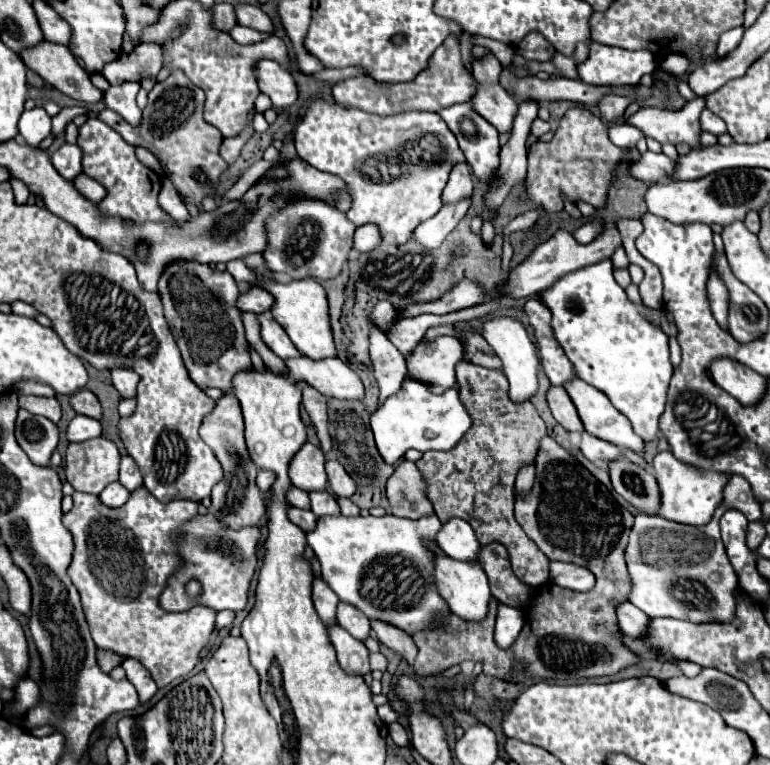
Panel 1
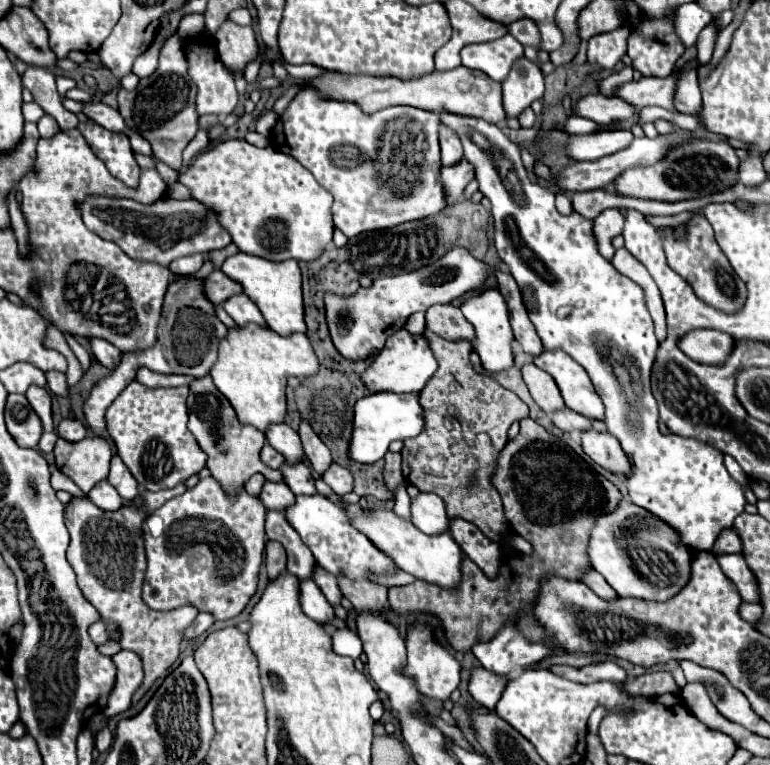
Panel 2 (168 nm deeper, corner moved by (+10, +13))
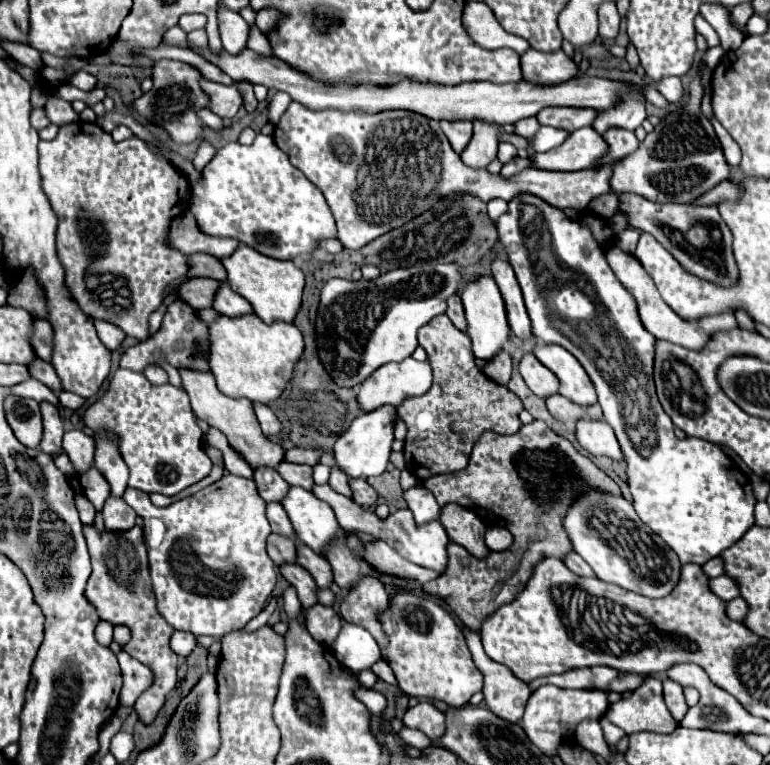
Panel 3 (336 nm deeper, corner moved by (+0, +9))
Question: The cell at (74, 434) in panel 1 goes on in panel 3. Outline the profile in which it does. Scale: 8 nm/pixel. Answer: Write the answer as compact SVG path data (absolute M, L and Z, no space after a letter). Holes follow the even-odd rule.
M81 431L65 433L63 451L69 455L69 459L73 463L73 469L75 469L73 479L79 479L81 473L87 473L91 469L95 447L93 447L93 439L87 437L85 433L81 433Z

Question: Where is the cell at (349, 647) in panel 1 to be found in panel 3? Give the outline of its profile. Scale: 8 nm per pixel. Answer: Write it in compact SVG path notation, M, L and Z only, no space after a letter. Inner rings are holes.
M281 563L279 571L297 589L299 601L303 603L303 607L311 607L311 605L317 603L315 601L315 589L317 589L317 585L315 585L313 577L301 565L297 565L297 563Z

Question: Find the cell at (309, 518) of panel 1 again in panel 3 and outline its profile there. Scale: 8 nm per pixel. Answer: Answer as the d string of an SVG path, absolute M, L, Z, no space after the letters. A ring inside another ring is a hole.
M273 467L253 469L253 481L257 483L257 491L265 501L281 501L283 493L289 489L289 485Z

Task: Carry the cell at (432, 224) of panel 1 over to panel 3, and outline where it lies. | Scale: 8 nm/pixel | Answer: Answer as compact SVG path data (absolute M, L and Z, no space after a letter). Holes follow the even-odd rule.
M475 119L473 123L473 137L469 145L461 151L461 157L465 165L471 165L475 169L487 167L497 157L497 145L499 145L499 125Z

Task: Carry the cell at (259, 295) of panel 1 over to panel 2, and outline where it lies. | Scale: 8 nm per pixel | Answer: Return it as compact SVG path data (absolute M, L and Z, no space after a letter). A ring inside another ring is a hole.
M215 269L211 275L205 277L205 295L213 303L221 305L221 303L225 303L229 297L233 297L237 293L243 293L243 287L237 281L225 277L225 273L221 273L221 269Z

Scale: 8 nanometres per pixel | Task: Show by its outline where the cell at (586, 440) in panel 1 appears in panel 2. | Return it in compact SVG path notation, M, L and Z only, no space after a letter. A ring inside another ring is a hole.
M561 409L557 413L553 413L553 423L561 429L561 431L587 431L591 429L591 421L579 413L573 413L571 409Z

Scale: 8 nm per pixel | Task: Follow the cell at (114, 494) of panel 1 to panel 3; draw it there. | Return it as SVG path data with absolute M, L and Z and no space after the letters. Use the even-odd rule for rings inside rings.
M109 497L105 501L105 507L103 507L103 519L105 519L105 529L111 531L111 533L119 533L119 531L127 531L135 525L135 511L123 501L123 499L115 499L115 497Z

